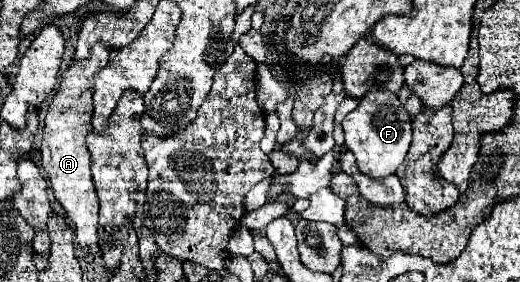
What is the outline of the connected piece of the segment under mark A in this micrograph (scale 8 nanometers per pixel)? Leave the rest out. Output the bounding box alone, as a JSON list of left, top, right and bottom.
[41,43,109,247]

